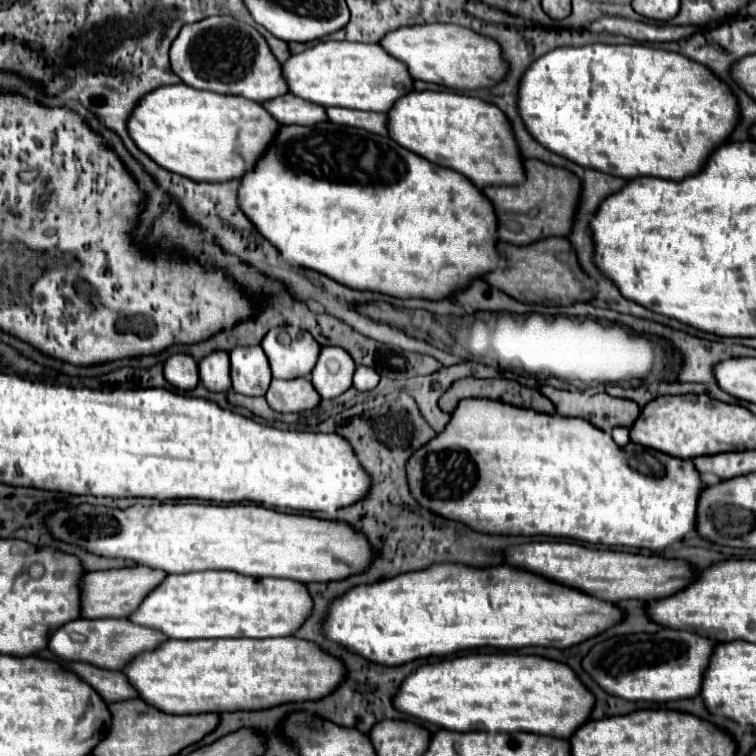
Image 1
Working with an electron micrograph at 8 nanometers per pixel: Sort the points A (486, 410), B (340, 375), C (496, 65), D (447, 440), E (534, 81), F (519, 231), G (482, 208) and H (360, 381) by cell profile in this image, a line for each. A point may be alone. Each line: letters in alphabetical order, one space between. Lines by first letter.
A D
B
C
E
F
G
H

